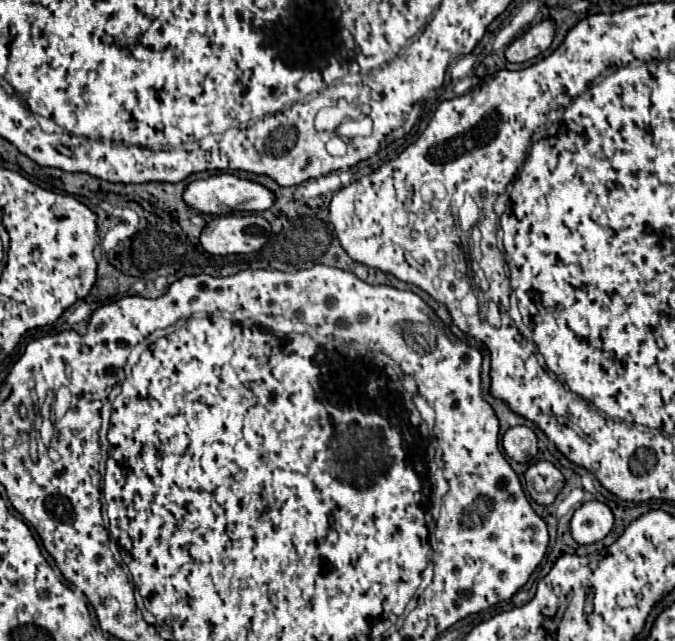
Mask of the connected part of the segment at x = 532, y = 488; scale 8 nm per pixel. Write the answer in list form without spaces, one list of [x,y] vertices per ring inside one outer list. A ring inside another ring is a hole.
[[[535,462],[525,472],[525,486],[537,504],[553,504],[563,484],[563,474],[551,462]]]

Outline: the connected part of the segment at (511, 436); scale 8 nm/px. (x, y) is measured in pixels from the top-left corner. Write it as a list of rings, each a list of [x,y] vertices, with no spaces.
[[[527,426],[509,428],[503,436],[503,448],[505,454],[515,462],[527,464],[537,456],[537,436]]]

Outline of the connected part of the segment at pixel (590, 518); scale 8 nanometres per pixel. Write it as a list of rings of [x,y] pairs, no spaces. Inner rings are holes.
[[[599,500],[585,502],[571,518],[571,534],[579,544],[593,544],[603,540],[613,528],[613,512]]]

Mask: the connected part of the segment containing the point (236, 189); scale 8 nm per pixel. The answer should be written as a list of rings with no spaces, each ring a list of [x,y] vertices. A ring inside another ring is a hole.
[[[215,174],[205,180],[195,180],[185,188],[185,202],[203,214],[231,214],[231,212],[263,212],[275,204],[275,194],[253,180],[237,178],[233,174]]]

